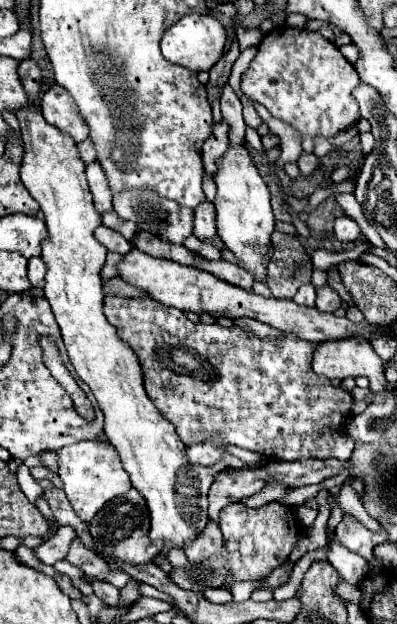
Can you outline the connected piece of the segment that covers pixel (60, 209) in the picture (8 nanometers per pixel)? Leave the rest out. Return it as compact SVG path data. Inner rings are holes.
M28 58L20 62L20 78L22 86L28 94L28 108L20 108L16 112L16 118L20 122L20 138L24 142L24 156L22 156L22 166L20 166L20 178L32 198L40 204L44 216L46 216L46 226L48 226L48 240L42 246L42 260L48 266L46 274L46 286L44 286L44 296L48 298L52 312L56 316L56 322L62 330L62 338L70 356L70 362L76 370L76 374L90 386L94 398L98 400L100 410L104 412L104 432L118 452L124 470L130 476L132 486L146 498L148 510L150 510L150 536L160 538L160 540L170 540L178 548L182 548L186 542L190 542L208 522L208 488L218 472L224 468L244 469L249 468L242 460L236 456L224 454L222 460L218 460L212 466L190 466L188 456L186 456L186 446L182 440L176 436L176 430L172 424L158 412L158 408L152 404L152 400L146 396L144 390L144 378L142 378L142 368L136 360L136 354L122 342L118 340L116 330L112 324L108 324L104 312L102 312L102 280L100 280L100 270L106 260L106 248L94 238L94 228L102 224L100 214L94 208L92 194L88 190L86 174L84 174L84 162L80 158L80 152L72 140L70 134L56 130L50 126L42 112L40 112L40 86L42 86L42 72L40 66Z

